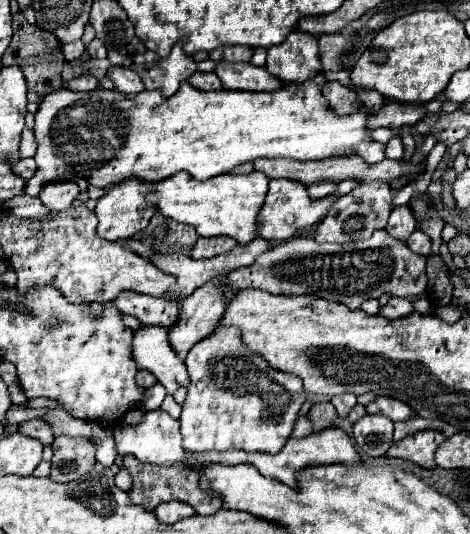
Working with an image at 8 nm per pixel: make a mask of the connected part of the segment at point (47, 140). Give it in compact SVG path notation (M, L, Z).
M318 74L302 84L288 84L276 92L204 92L192 88L188 82L180 84L178 92L164 98L160 90L144 90L140 94L124 94L118 90L96 88L92 92L74 92L60 88L44 96L38 104L34 134L38 140L38 152L34 156L38 170L34 178L24 184L28 196L38 196L44 184L56 178L78 180L84 178L88 184L98 188L110 188L130 178L142 182L160 182L178 172L188 172L196 180L208 180L218 174L230 172L234 166L254 162L258 158L294 158L294 160L326 160L336 156L340 150L358 154L368 164L384 160L386 146L368 138L366 120L368 110L362 108L356 116L336 116L322 96L324 76Z

